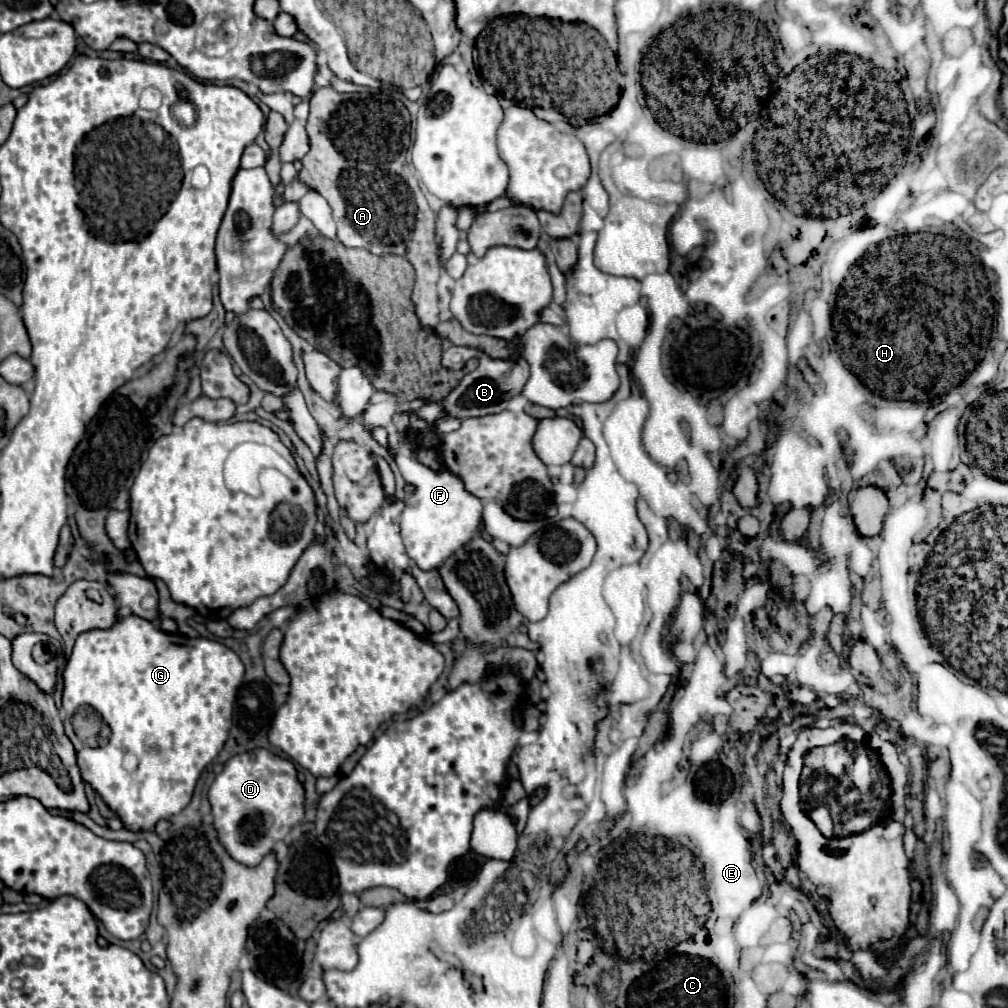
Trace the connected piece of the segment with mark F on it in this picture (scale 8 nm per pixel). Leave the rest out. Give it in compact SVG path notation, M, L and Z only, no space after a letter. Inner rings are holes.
M396 453L394 461L404 481L416 487L416 493L406 497L406 507L400 515L400 529L408 557L424 571L438 569L450 555L478 537L482 503L474 495L468 495L468 491L464 491L464 483L460 483L460 479L450 471L436 473L406 453Z

